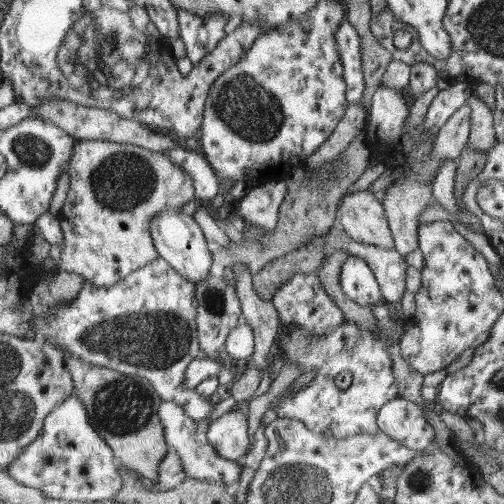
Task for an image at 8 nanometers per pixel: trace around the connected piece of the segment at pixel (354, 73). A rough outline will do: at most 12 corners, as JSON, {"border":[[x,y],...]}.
{"border":[[336,29],[348,104],[362,104],[364,74],[358,30]]}

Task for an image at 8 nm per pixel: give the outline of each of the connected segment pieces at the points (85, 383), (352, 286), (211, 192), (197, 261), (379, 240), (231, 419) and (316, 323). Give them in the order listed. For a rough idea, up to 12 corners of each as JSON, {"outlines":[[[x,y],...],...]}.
{"outlines":[[[64,350],[88,423],[153,483],[167,454],[146,378]],[[349,255],[342,292],[361,305],[382,303],[364,258]],[[184,145],[164,152],[192,178],[197,201],[214,199],[222,182],[208,160]],[[164,209],[152,219],[159,258],[200,281],[211,272],[206,236],[193,216]],[[370,190],[345,194],[337,224],[354,241],[394,247]],[[228,412],[207,436],[221,458],[238,461],[252,440],[248,417]],[[316,272],[272,296],[280,326],[326,335],[346,322]]]}

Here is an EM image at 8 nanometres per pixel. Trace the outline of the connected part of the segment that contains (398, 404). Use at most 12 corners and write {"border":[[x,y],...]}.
{"border":[[390,400],[379,431],[421,452],[435,438],[423,408]]}

